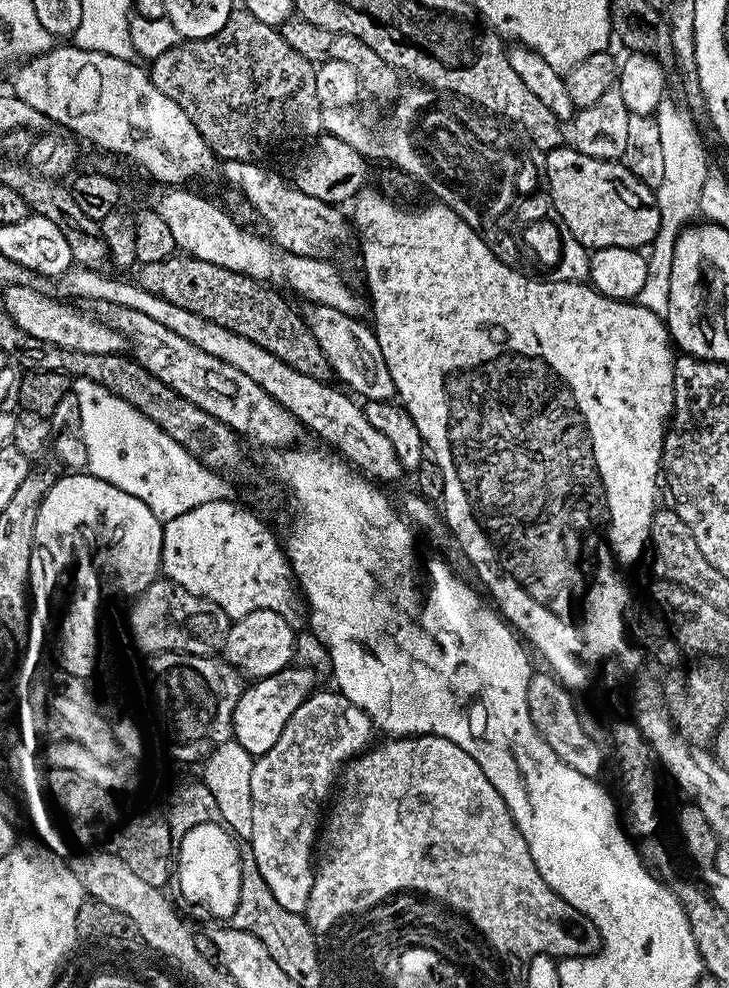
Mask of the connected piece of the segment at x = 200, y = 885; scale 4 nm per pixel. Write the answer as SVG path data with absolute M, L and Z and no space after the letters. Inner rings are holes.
M202 823L191 827L179 839L176 852L176 879L183 898L190 904L204 906L210 915L224 920L232 918L241 893L240 848L235 842L235 837L221 823Z

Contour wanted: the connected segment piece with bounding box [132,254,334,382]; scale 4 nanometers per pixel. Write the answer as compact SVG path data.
M173 254L158 262L138 264L133 269L132 274L134 274L132 280L138 287L144 288L144 290L155 296L160 296L170 304L175 304L188 312L200 315L205 321L216 323L218 326L224 327L224 329L234 331L240 337L254 342L260 348L270 352L270 354L274 354L274 356L280 358L282 362L290 365L298 372L313 376L314 379L322 382L333 379L332 366L311 332L304 328L301 329L301 334L298 334L296 330L298 318L289 304L282 298L279 289L242 273L236 273L187 254Z

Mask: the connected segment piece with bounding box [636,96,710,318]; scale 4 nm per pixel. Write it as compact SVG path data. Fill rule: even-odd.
M665 96L656 107L658 134L661 136L661 153L665 165L662 182L654 190L659 208L659 233L648 250L646 283L637 296L637 303L659 317L665 317L669 310L670 271L673 266L674 242L680 231L699 213L699 196L710 167L702 142L691 122L676 106L671 97Z

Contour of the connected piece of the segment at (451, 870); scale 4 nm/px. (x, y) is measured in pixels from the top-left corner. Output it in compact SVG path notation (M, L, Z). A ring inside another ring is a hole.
M406 736L388 738L385 741L385 744L377 743L369 747L367 752L361 752L359 756L348 761L338 777L330 807L326 812L326 819L322 824L322 831L318 836L318 859L314 864L312 889L306 910L302 913L311 928L328 928L328 924L332 924L332 920L336 920L340 912L352 912L352 908L364 908L364 904L372 904L372 900L380 900L380 896L384 896L384 892L392 892L392 888L428 888L428 892L436 892L436 896L448 896L452 904L460 904L460 908L464 908L464 912L472 916L472 927L488 932L488 936L492 936L492 944L496 944L496 948L500 948L500 952L508 956L508 964L512 964L512 968L520 968L520 964L530 963L535 956L571 958L594 956L601 951L602 941L598 926L594 926L594 922L586 918L586 914L570 906L570 902L566 902L566 898L559 896L546 882L546 878L538 874L538 866L534 866L530 846L526 838L522 838L502 794L494 790L482 766L478 766L478 762L474 762L474 758L470 758L470 754L462 750L462 746L450 742L450 738L441 736Z

